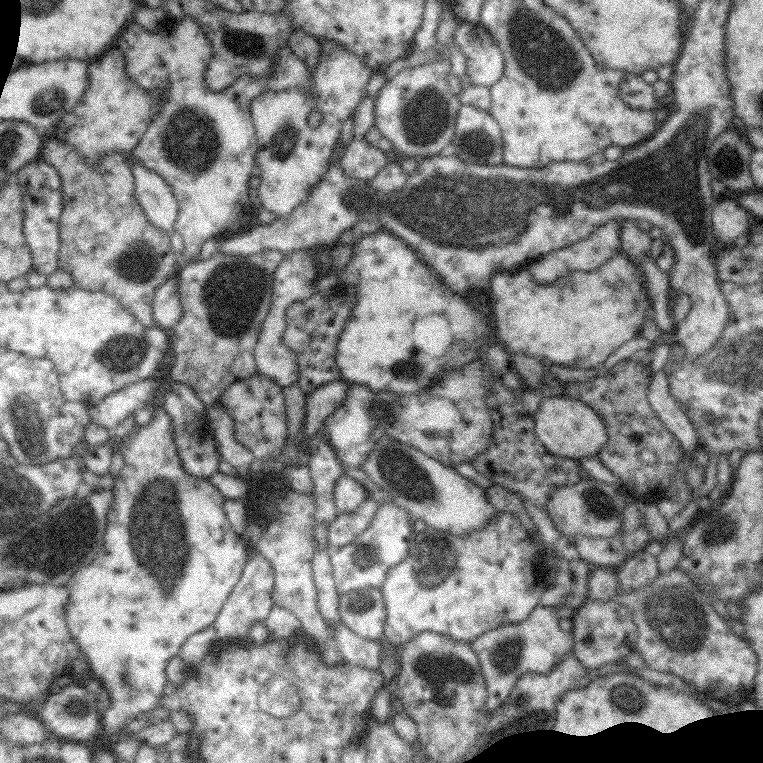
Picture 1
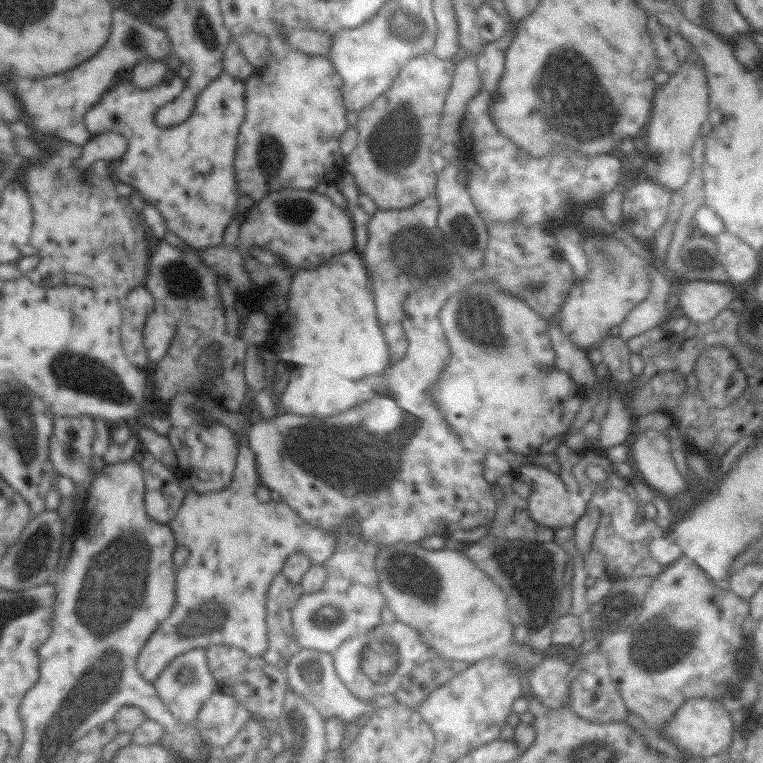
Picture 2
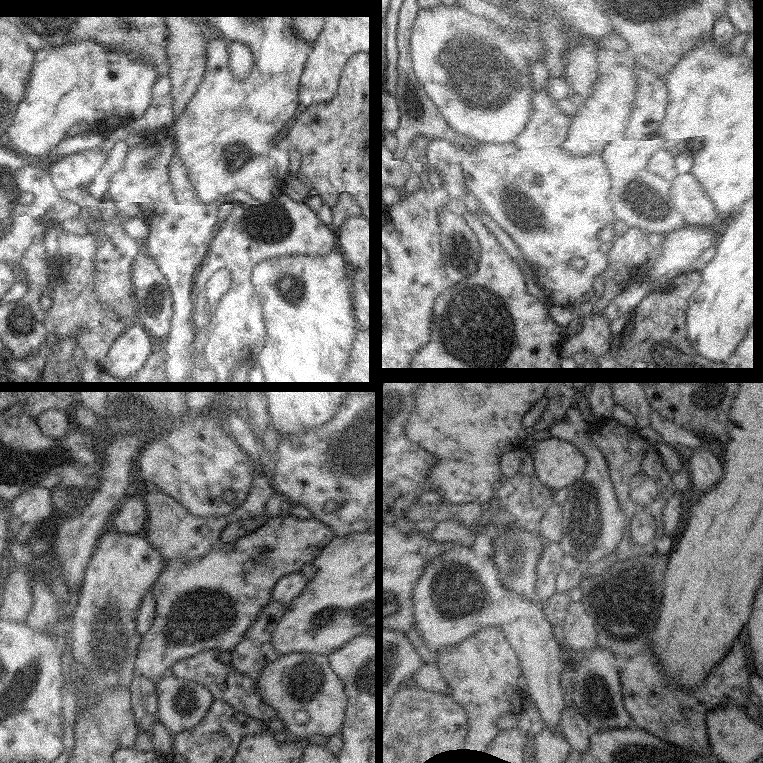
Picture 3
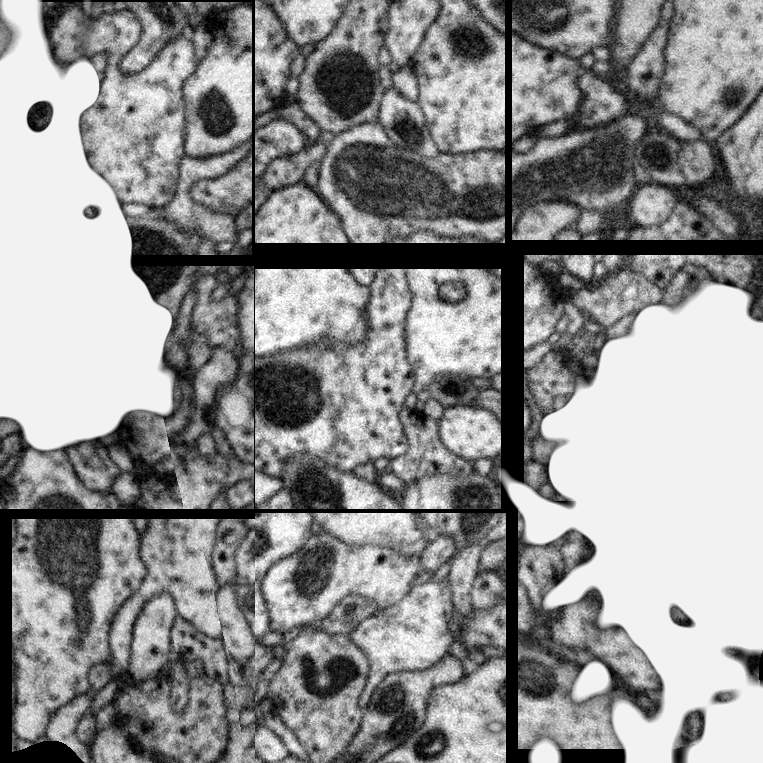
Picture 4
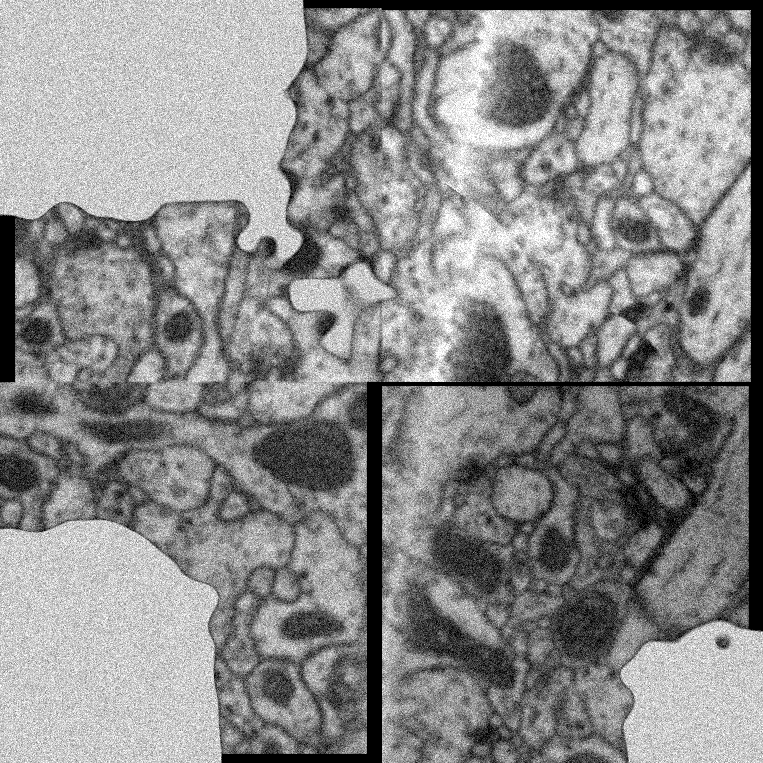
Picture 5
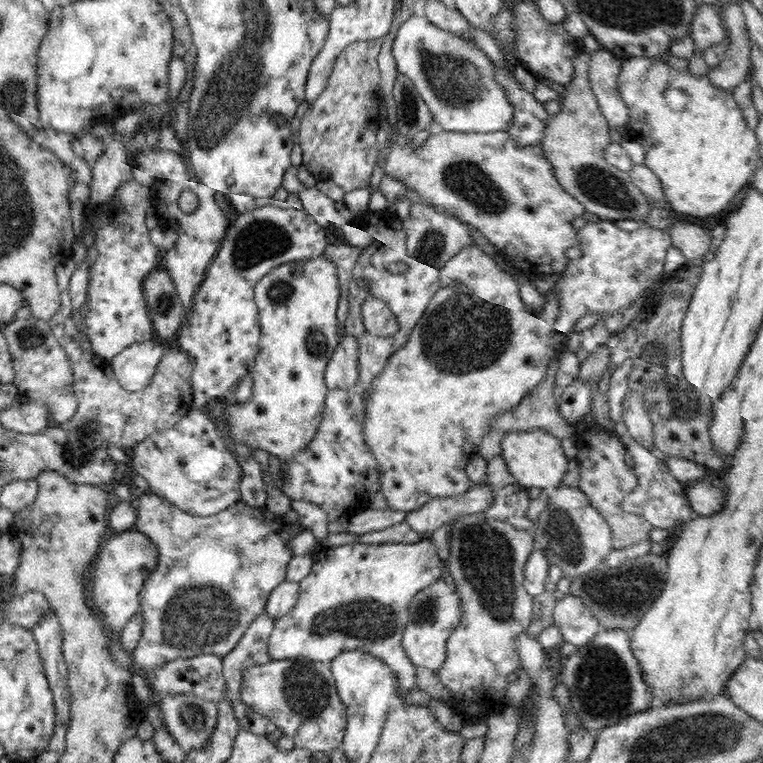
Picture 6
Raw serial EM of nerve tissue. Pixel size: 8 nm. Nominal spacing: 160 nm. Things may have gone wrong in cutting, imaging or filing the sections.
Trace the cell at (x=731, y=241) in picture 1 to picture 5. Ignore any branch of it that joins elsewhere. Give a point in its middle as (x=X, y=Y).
(x=657, y=272)

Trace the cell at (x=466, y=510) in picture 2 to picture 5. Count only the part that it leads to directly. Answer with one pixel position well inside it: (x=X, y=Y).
(x=340, y=460)

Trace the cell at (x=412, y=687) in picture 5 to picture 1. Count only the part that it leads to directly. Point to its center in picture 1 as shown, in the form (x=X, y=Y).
(x=536, y=645)

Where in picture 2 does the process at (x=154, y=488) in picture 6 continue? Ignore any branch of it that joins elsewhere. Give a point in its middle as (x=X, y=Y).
(x=215, y=452)

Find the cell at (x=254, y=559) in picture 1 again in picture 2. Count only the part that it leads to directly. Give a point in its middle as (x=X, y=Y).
(x=185, y=686)

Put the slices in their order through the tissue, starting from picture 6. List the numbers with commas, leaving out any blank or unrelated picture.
6, 3, 5, 2, 4, 1

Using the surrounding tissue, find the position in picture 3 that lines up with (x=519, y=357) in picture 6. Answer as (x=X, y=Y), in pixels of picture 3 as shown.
(x=520, y=363)

